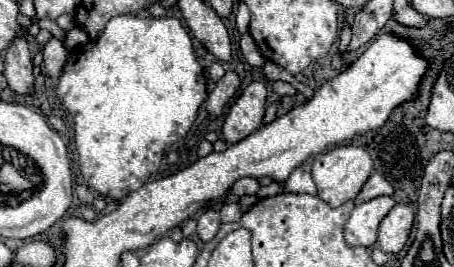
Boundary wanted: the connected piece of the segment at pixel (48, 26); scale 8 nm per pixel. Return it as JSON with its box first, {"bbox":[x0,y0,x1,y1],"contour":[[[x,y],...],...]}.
{"bbox":[38,18,66,42],"contour":[[[44,18],[44,20],[38,20],[38,26],[40,28],[44,28],[44,30],[48,30],[54,38],[58,38],[60,42],[66,38],[66,30],[62,30],[54,20],[48,20],[48,18]]]}

